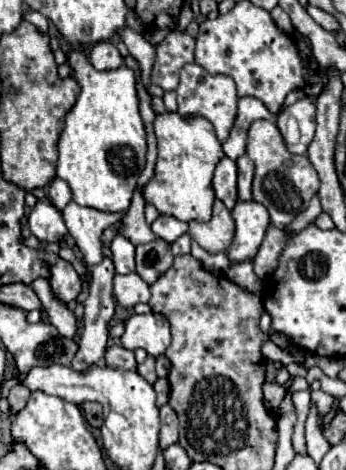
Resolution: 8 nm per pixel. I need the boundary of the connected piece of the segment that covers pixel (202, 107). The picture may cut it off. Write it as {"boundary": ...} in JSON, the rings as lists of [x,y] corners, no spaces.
{"boundary":[[[186,64],[180,70],[180,84],[176,88],[176,94],[178,94],[178,114],[182,114],[182,116],[200,114],[214,124],[214,130],[216,130],[216,136],[220,142],[224,142],[228,138],[228,132],[236,118],[236,104],[238,104],[236,84],[232,82],[232,78],[228,78],[224,74],[212,76],[198,64]]]}

